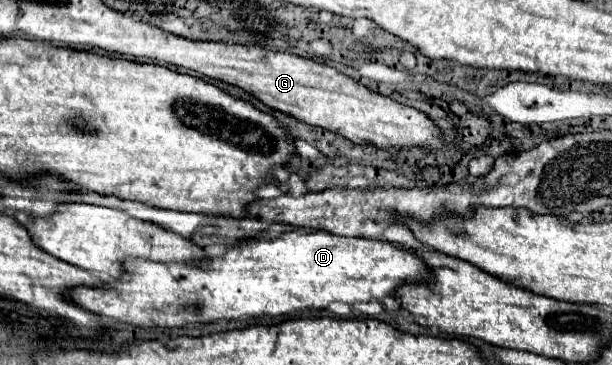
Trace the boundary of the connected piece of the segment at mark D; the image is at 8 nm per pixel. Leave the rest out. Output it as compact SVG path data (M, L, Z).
M297 229L291 233L285 233L281 237L269 239L269 241L251 241L251 243L239 243L237 247L229 247L225 255L221 257L209 257L209 267L189 267L189 263L153 263L149 259L129 259L129 263L125 263L125 275L121 275L121 279L117 279L115 283L105 283L99 287L75 287L73 291L69 291L69 299L71 303L75 303L77 307L85 307L87 311L93 311L99 317L105 319L113 319L113 321L121 321L121 323L129 323L133 327L141 327L141 329L173 329L173 327L187 327L187 325L195 325L195 323L215 323L219 319L243 319L243 317L277 317L277 315L291 315L295 311L305 311L305 309L325 309L329 307L333 301L341 301L347 305L353 303L363 303L363 301L381 301L383 297L389 297L401 283L411 281L411 279L427 279L429 271L425 267L425 263L415 257L409 251L403 251L401 245L389 243L389 241L379 241L379 239L361 239L361 237L337 237L337 235L329 235L323 231L309 231L309 229Z

